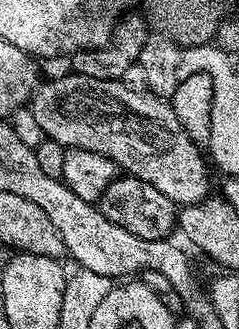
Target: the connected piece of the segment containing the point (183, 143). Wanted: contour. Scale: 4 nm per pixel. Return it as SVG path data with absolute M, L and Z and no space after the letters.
M66 74L60 80L40 83L29 109L44 137L68 148L80 148L109 158L126 175L157 186L177 206L207 199L211 191L208 161L190 140L166 100L146 91L134 92L118 80L94 80Z

